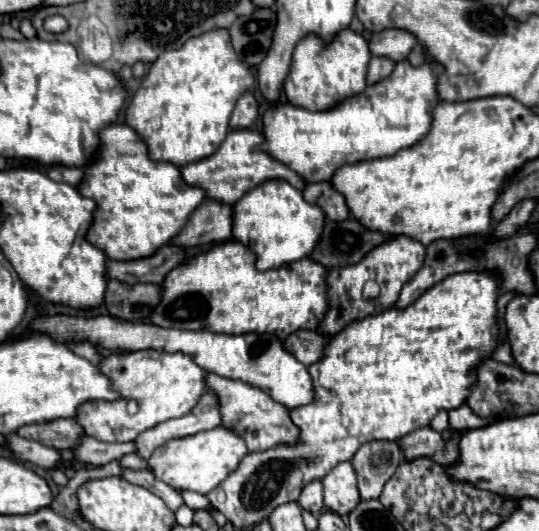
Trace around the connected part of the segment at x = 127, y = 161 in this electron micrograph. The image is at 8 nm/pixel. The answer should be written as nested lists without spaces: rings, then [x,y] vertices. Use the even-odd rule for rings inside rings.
[[[126,124],[106,126],[98,132],[98,136],[100,136],[100,150],[94,156],[94,160],[84,168],[84,180],[76,186],[80,194],[96,202],[96,210],[92,214],[92,224],[86,232],[86,240],[96,248],[100,248],[112,260],[136,260],[150,256],[156,248],[164,246],[174,234],[180,232],[188,216],[204,200],[204,192],[200,188],[184,184],[178,166],[170,162],[150,160],[146,144]]]

